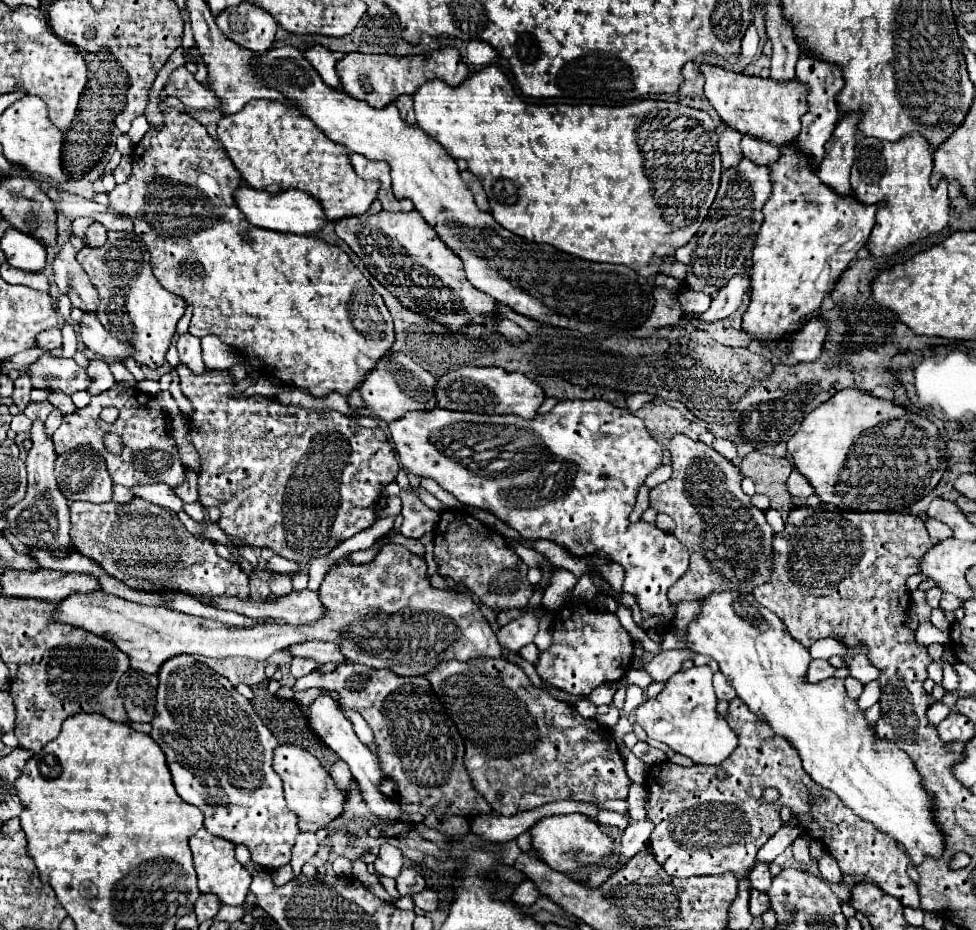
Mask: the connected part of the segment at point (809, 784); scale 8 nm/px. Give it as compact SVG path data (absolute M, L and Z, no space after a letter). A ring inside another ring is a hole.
M734 698L724 718L738 736L738 746L726 762L718 766L694 764L684 768L666 760L656 766L658 774L652 770L652 782L650 774L646 778L650 794L646 810L648 818L656 822L650 846L666 872L678 878L730 872L738 882L746 880L748 884L758 850L780 830L780 809L788 806L800 826L834 856L844 874L866 876L904 906L920 908L918 888L906 874L908 854L894 838L884 836L874 824L864 822L848 810L834 792L810 780L798 760L798 752L784 738L776 736L768 724L756 718L742 700ZM764 788L776 788L780 792L778 804L762 800ZM816 806L818 810L814 810Z

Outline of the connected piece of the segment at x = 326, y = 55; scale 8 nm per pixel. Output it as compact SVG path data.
M312 44L304 50L304 56L306 60L316 68L316 72L322 76L322 80L332 86L332 88L338 88L340 90L340 80L338 80L338 74L336 74L336 56L334 52L330 52L328 48L324 48L322 44Z

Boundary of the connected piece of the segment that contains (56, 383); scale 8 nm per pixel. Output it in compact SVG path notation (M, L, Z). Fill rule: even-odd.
M44 354L38 362L34 362L30 366L30 374L34 388L50 388L68 396L90 384L82 366L78 366L72 358L58 358L54 354Z

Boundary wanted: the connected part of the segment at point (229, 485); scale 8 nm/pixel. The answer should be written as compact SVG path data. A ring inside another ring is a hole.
M178 364L176 366L178 376L180 376L180 386L184 396L192 402L192 420L190 420L190 436L192 436L192 444L200 456L200 478L198 478L198 500L204 508L212 508L216 506L222 516L218 526L224 530L224 534L228 534L230 538L240 540L246 546L252 548L272 548L278 556L294 560L298 564L308 564L310 560L328 554L336 544L340 544L342 540L354 536L356 532L362 532L366 528L370 528L376 522L374 510L376 504L380 500L380 494L384 490L386 484L390 484L398 470L398 458L394 458L394 448L386 436L386 432L382 428L362 428L358 426L352 418L336 412L336 410L316 410L316 408L300 408L294 404L282 404L276 398L266 398L266 396L232 396L230 392L234 390L234 376L230 374L230 370L204 370L202 376L196 376L194 372L190 372L190 368L186 368L186 364Z

